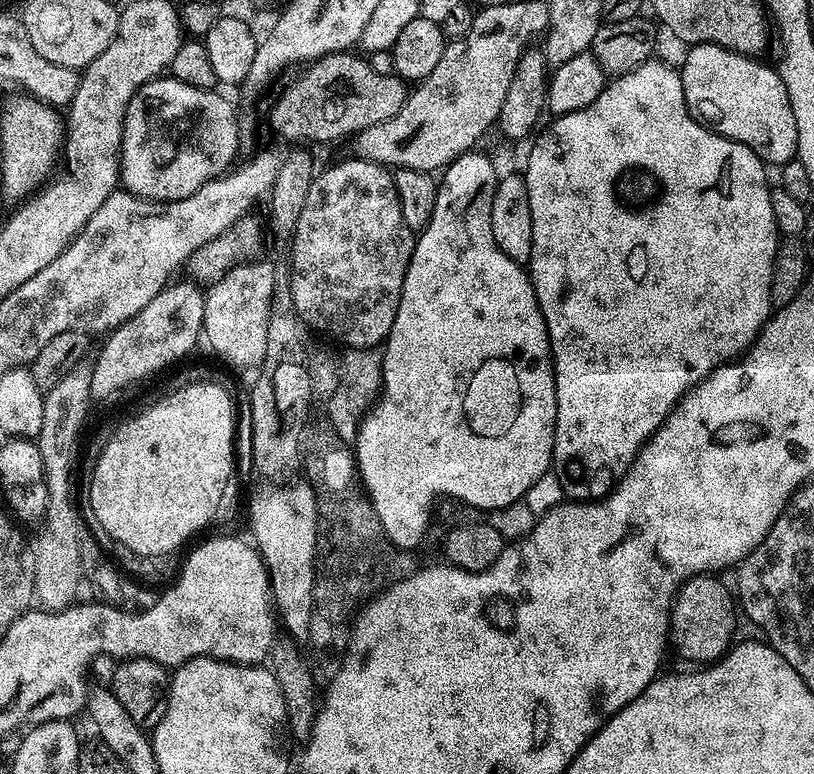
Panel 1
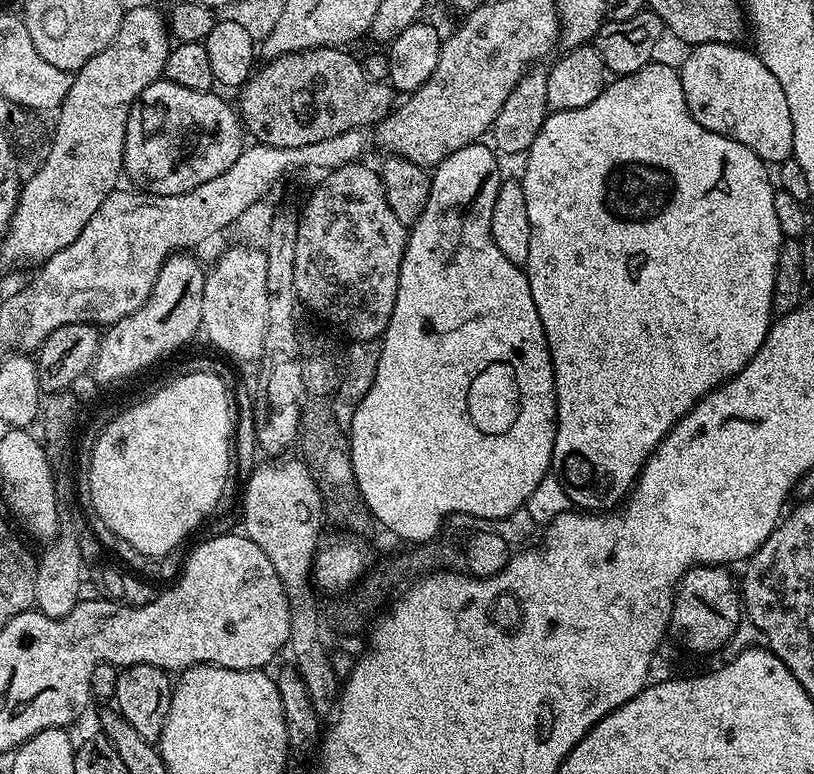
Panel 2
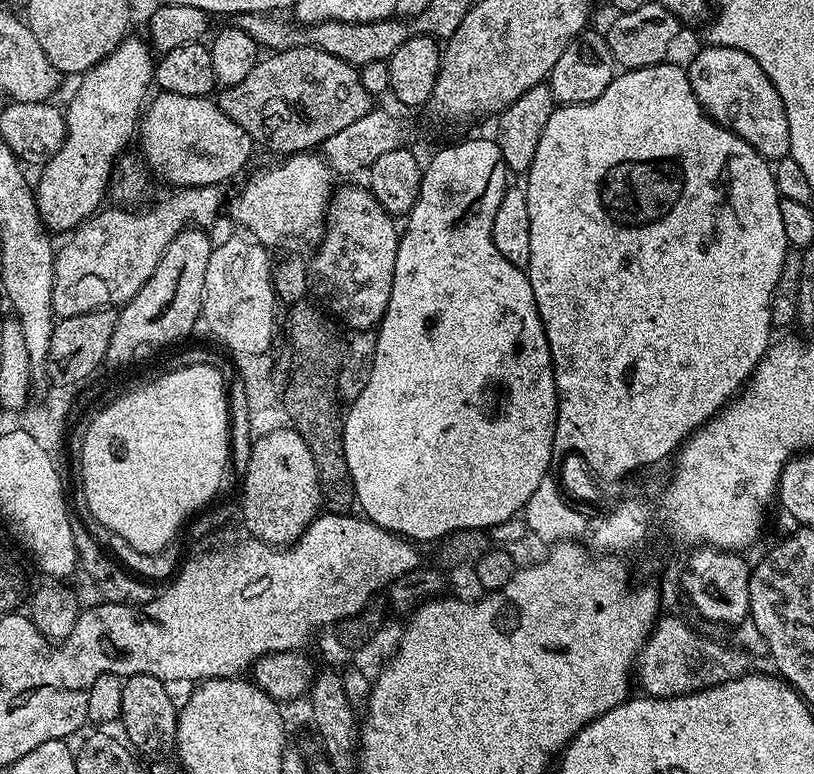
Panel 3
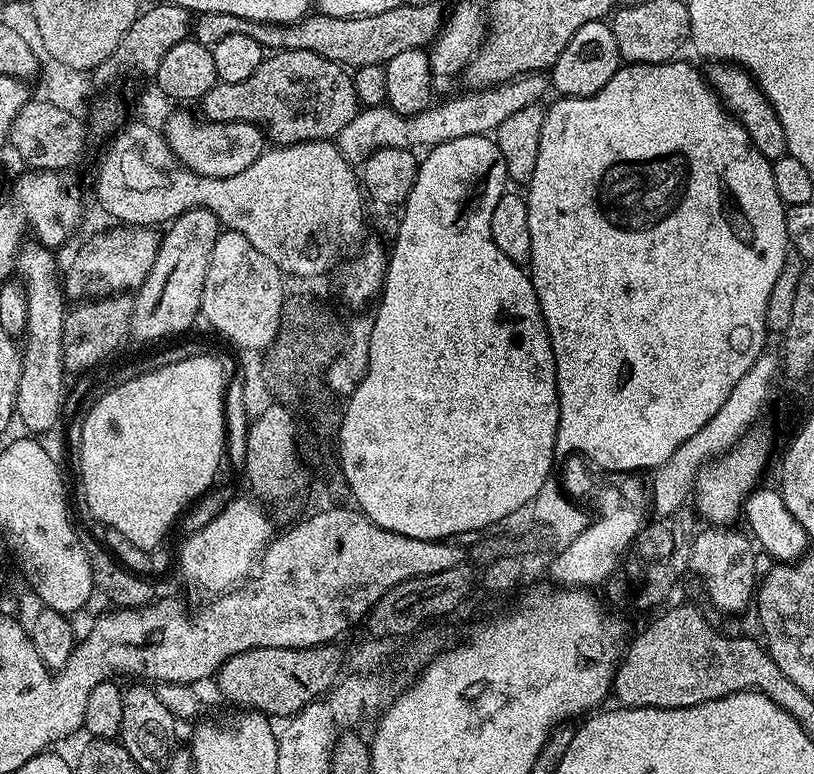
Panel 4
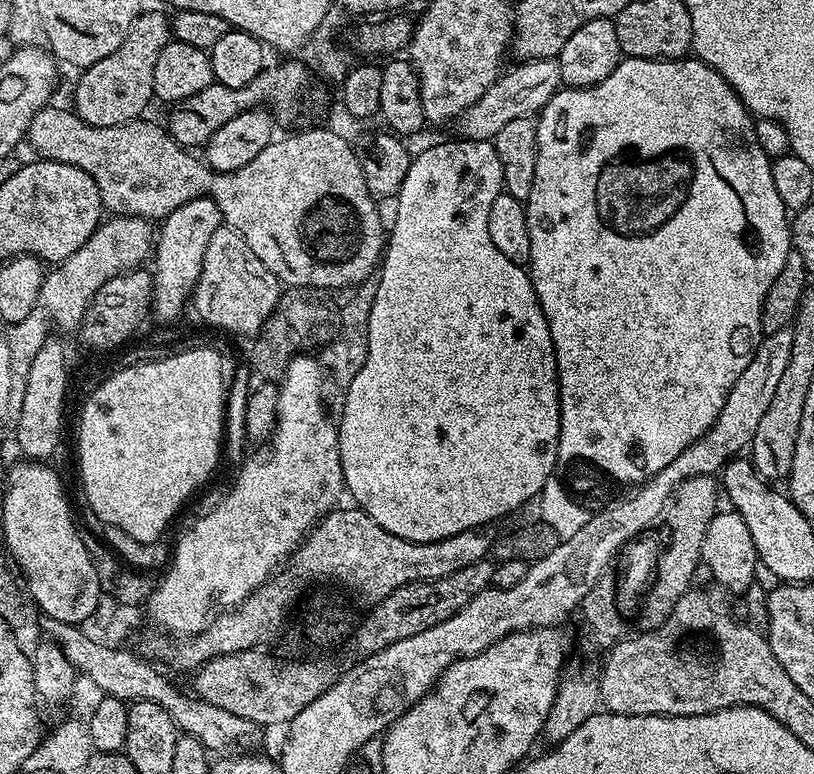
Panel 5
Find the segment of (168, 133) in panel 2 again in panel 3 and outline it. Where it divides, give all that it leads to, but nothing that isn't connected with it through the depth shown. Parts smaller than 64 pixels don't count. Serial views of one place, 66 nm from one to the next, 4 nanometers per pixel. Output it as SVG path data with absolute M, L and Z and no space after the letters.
M169 92L153 95L150 103L143 109L138 125L138 144L139 140L139 151L145 165L155 175L157 172L166 183L173 184L172 188L176 190L226 185L231 176L238 175L247 166L252 148L254 149L250 134L246 134L246 130L242 130L238 122L230 122L230 118L226 118L226 114L222 114L222 110L216 105L215 99Z

